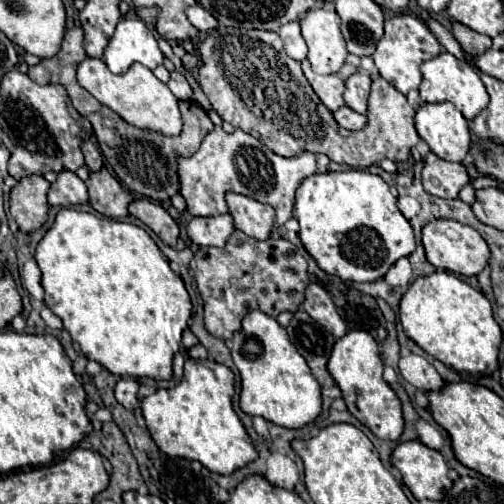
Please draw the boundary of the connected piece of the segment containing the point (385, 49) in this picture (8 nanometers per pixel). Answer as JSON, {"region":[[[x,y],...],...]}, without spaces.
{"region":[[[395,15],[385,21],[385,33],[377,43],[377,49],[373,53],[373,61],[381,73],[383,79],[387,79],[393,87],[397,87],[403,95],[407,95],[411,89],[417,89],[423,75],[419,71],[419,65],[427,59],[433,59],[441,53],[441,43],[437,37],[429,31],[429,27],[417,19],[415,15]]]}

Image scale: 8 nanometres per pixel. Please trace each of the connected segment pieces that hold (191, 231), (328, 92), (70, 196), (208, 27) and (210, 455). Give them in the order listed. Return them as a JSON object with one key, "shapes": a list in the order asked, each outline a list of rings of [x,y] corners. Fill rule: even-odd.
{"shapes":[[[[229,213],[219,217],[193,217],[187,225],[189,239],[197,245],[207,245],[207,247],[225,247],[233,231],[235,223]]],[[[303,61],[303,73],[307,77],[307,81],[311,83],[313,91],[319,95],[319,99],[327,105],[329,111],[337,111],[341,105],[345,105],[343,101],[343,91],[345,91],[345,81],[339,79],[337,75],[317,75],[311,71],[309,61]]],[[[61,171],[57,181],[51,185],[47,193],[49,205],[59,205],[59,207],[71,207],[71,205],[81,205],[87,203],[87,187],[85,183],[71,171]]],[[[201,5],[189,7],[187,17],[189,17],[191,25],[195,25],[201,33],[209,33],[209,31],[217,29],[217,19],[213,19],[213,15],[209,11],[205,11]]],[[[187,359],[183,381],[177,387],[159,389],[141,401],[147,429],[153,437],[153,441],[157,443],[157,447],[161,447],[161,451],[165,451],[169,457],[199,461],[203,467],[207,467],[209,471],[219,473],[219,475],[231,475],[233,471],[255,461],[257,451],[255,451],[243,423],[239,421],[237,413],[233,411],[233,403],[231,403],[233,391],[235,391],[235,379],[233,379],[231,369],[227,369],[225,365],[219,365],[211,359]]]]}

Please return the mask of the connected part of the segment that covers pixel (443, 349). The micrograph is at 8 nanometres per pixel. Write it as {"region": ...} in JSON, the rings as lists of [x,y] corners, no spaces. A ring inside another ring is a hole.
{"region":[[[435,271],[431,275],[417,277],[407,289],[407,293],[401,297],[399,321],[409,339],[413,339],[423,351],[433,355],[447,367],[453,367],[457,371],[467,371],[467,373],[491,375],[499,365],[499,345],[503,337],[497,321],[493,319],[491,303],[485,299],[481,291],[473,289],[471,285],[467,285],[465,281],[461,281],[449,271]]]}

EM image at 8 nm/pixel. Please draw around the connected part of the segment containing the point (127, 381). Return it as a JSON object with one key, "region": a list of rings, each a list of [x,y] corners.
{"region":[[[123,377],[117,381],[117,387],[115,387],[115,399],[125,407],[125,409],[133,409],[139,405],[139,399],[137,399],[137,391],[139,391],[139,383],[131,377]]]}

